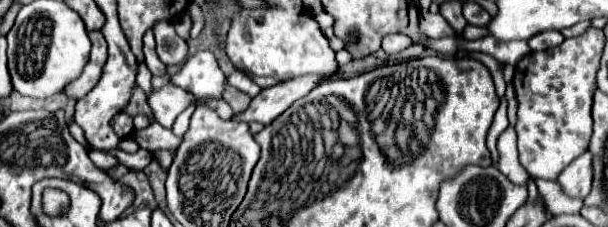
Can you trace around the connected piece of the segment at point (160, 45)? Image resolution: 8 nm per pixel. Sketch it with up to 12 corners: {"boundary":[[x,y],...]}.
{"boundary":[[170,21],[154,27],[162,63],[178,65],[188,57],[188,43]]}

